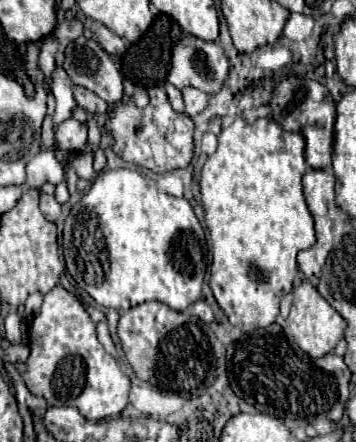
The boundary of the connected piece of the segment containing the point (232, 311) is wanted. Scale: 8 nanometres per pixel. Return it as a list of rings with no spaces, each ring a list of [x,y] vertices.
[[[237,116],[231,126],[221,130],[217,152],[207,158],[201,170],[205,224],[211,234],[213,252],[209,286],[229,322],[243,332],[267,328],[275,322],[281,298],[293,288],[297,252],[315,244],[313,218],[305,204],[301,186],[301,178],[307,170],[303,152],[305,144],[301,132],[287,132],[269,116],[257,118],[253,124],[247,124],[245,118]]]

